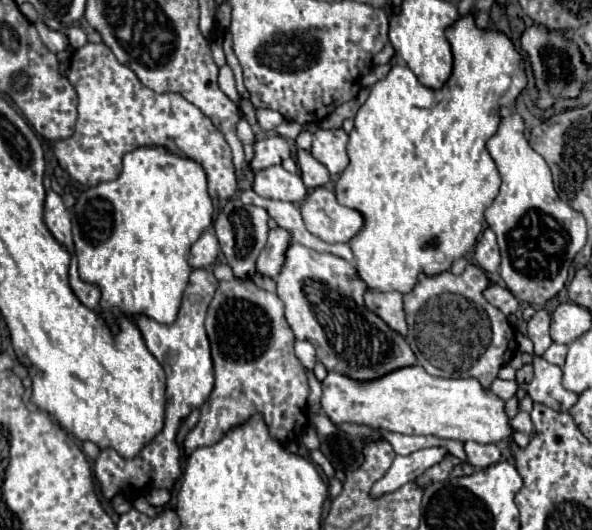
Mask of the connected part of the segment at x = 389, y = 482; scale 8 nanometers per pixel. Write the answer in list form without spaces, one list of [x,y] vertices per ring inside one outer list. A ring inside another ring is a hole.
[[[446,446],[422,448],[422,450],[416,450],[416,452],[408,454],[408,456],[396,456],[392,466],[390,466],[390,470],[386,472],[386,476],[374,484],[372,494],[378,496],[378,494],[386,494],[386,492],[398,490],[406,482],[412,482],[418,476],[422,476],[434,464],[442,462],[446,456],[448,456],[448,448]]]

